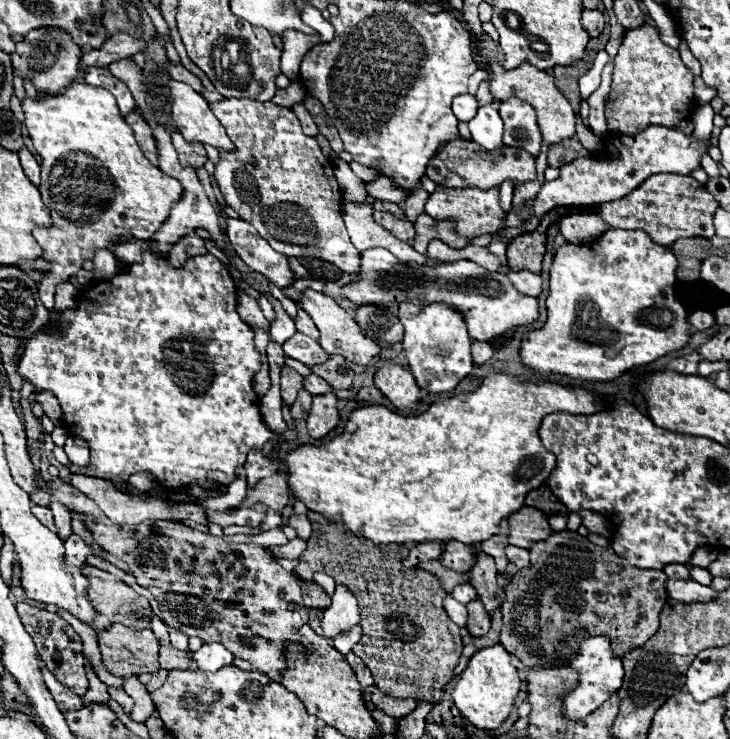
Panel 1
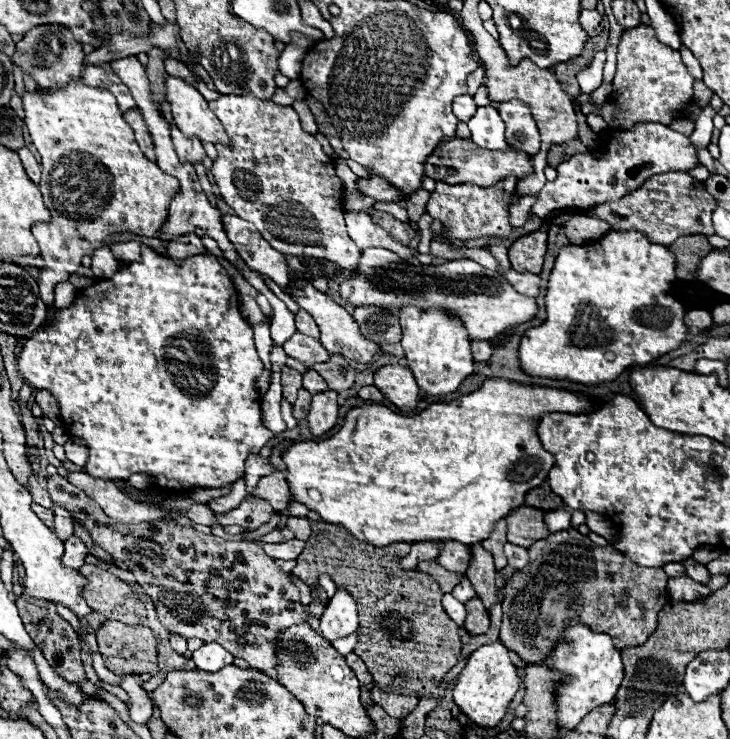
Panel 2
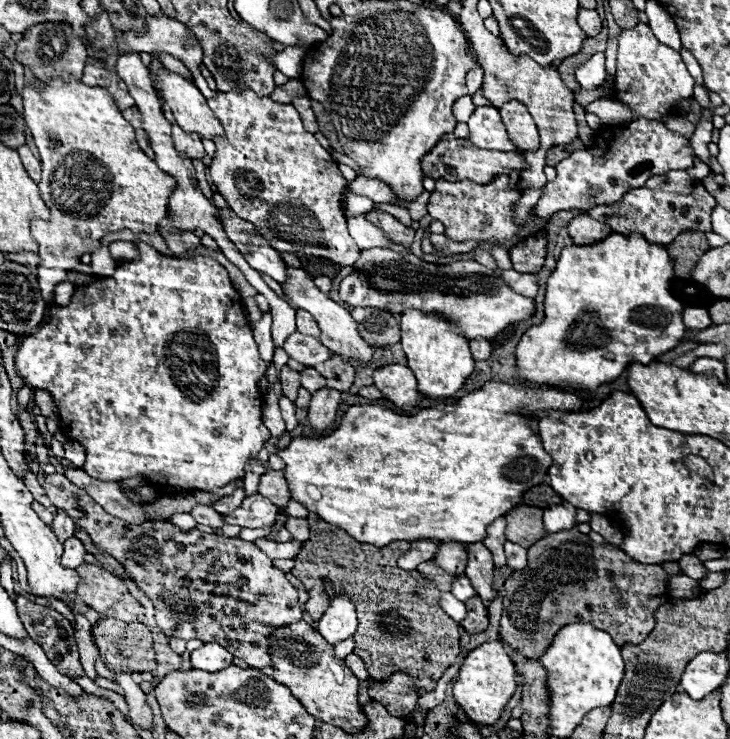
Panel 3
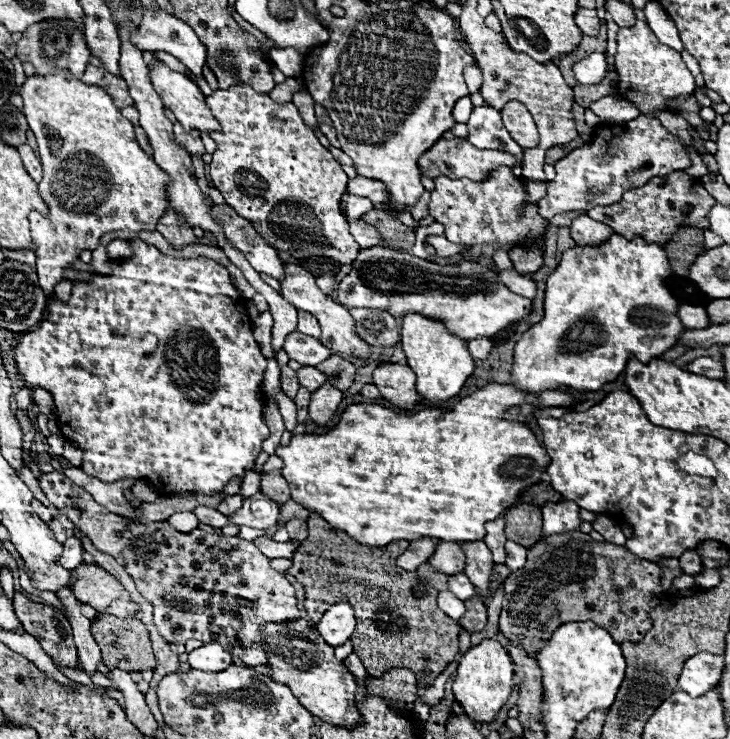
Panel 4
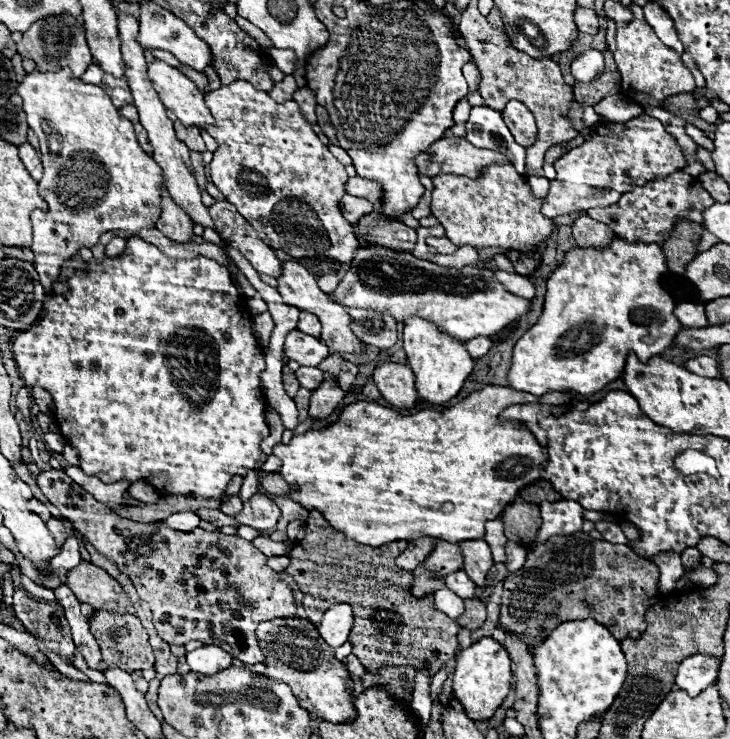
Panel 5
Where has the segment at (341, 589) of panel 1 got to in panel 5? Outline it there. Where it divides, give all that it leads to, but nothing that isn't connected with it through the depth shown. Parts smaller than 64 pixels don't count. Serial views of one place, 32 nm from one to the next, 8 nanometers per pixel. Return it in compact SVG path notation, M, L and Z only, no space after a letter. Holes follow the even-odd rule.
M334 604L322 618L322 622L318 624L318 632L320 636L326 640L328 646L338 648L344 642L348 642L350 630L354 626L352 622L352 608L350 604Z

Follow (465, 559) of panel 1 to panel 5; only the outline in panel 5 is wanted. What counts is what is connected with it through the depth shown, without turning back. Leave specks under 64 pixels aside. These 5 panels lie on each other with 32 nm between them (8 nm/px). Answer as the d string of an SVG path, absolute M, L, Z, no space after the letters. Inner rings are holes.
M438 542L434 546L434 552L426 558L426 568L438 576L446 576L450 572L464 568L464 556L460 552L458 544L450 542Z

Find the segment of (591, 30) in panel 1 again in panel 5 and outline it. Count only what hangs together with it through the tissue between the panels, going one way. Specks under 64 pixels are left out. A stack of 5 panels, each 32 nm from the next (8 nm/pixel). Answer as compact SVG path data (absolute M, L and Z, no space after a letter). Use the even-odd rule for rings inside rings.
M576 8L574 22L576 22L578 30L584 34L596 34L598 32L598 16L590 8Z

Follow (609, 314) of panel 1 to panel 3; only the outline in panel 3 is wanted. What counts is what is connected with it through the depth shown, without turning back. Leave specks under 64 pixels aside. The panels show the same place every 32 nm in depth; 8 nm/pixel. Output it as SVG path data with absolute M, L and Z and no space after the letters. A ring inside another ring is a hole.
M612 232L610 236L606 236L604 240L600 240L596 244L590 244L590 246L568 246L568 248L564 248L560 252L560 258L556 262L554 272L548 278L546 302L544 302L546 318L544 318L544 322L540 326L528 328L524 332L524 336L522 336L522 340L516 346L516 372L522 378L520 384L528 386L528 388L550 388L556 382L566 382L566 384L572 384L572 386L598 388L604 382L616 380L632 362L648 364L648 362L656 360L658 356L662 356L664 352L676 348L684 340L684 336L686 336L686 326L682 324L682 308L684 306L670 294L670 280L672 278L674 278L674 266L672 266L672 260L670 260L666 248L662 244L650 244L646 238L642 238L640 234L634 234L634 232L628 234L628 236Z

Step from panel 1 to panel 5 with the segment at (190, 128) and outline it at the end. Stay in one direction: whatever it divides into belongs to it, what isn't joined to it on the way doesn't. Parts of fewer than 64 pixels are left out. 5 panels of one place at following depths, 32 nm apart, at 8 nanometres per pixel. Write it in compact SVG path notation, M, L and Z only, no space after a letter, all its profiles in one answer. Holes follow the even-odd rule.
M154 60L148 64L148 78L152 80L154 90L160 94L164 106L172 110L182 124L198 126L200 130L214 126L214 118L204 104L204 94L182 72L174 70L162 60Z

